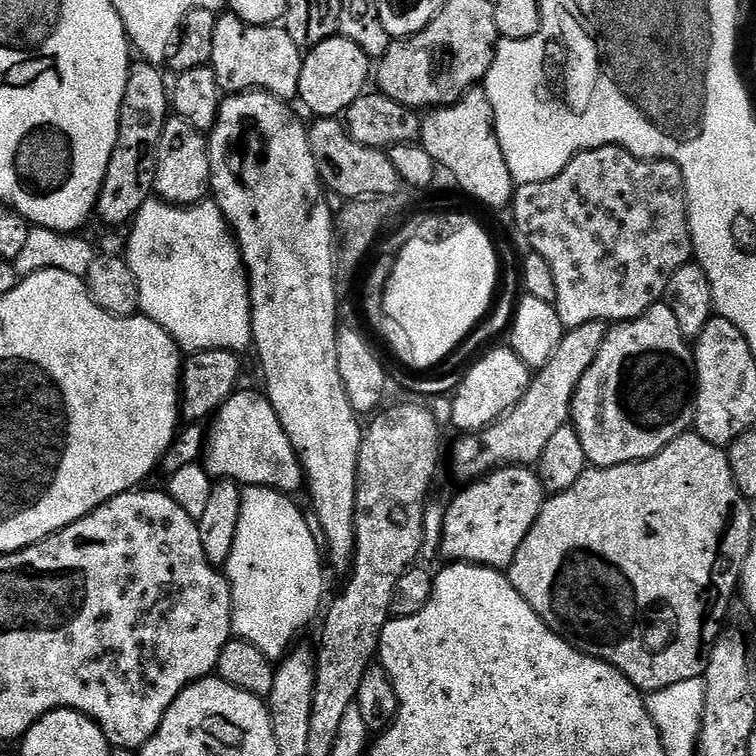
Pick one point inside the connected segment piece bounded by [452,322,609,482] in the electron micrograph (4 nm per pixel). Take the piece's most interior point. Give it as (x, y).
(518, 438)

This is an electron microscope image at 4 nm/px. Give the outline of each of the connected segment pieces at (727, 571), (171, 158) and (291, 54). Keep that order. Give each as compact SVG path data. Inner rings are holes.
M689 430L674 438L674 442L667 444L649 460L635 460L632 464L609 468L589 467L582 478L570 486L570 490L549 495L506 575L514 590L526 598L526 602L539 614L542 622L550 626L550 630L564 637L580 652L617 668L641 694L657 692L666 686L674 686L674 682L686 682L686 678L701 678L708 669L708 653L722 631L720 623L728 616L732 595L735 592L737 595L742 580L744 563L754 547L752 508L753 505L740 493L734 482L725 449L721 445L706 442L706 438L699 436L695 430Z
M173 115L165 122L156 147L155 195L167 204L195 206L209 195L211 187L212 171L205 133L190 126L190 122L186 122L181 116Z
M220 14L216 17L214 30L214 46L210 67L218 78L218 86L228 94L237 92L269 92L285 102L292 102L300 94L300 71L304 65L305 53L296 45L294 38L290 38L287 27L284 26L254 26L247 24L231 14Z

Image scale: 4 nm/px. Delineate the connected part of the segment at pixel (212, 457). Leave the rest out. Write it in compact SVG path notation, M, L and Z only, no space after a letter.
M263 391L233 392L215 413L211 424L206 432L206 469L209 476L241 486L276 488L285 494L296 494L299 488L301 491L305 487L300 457Z

